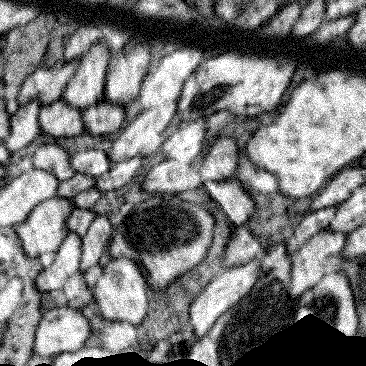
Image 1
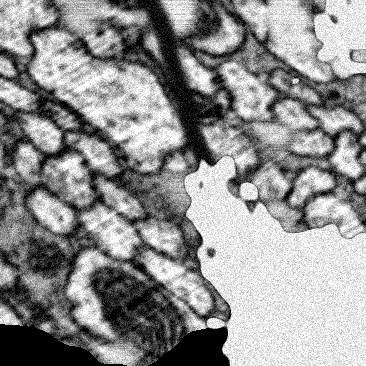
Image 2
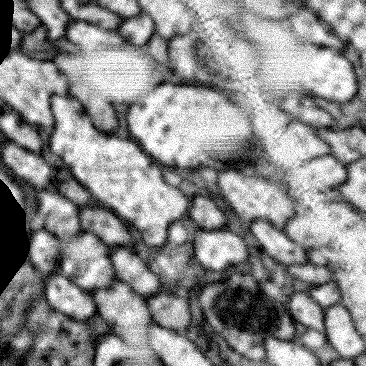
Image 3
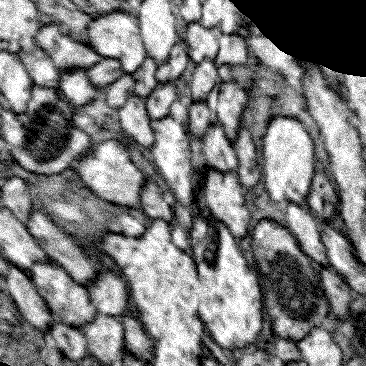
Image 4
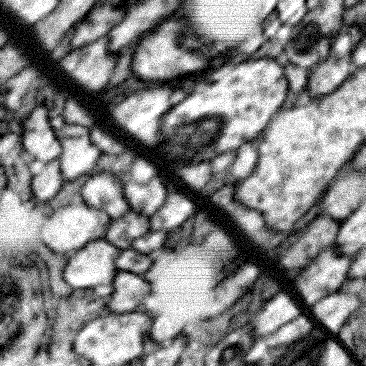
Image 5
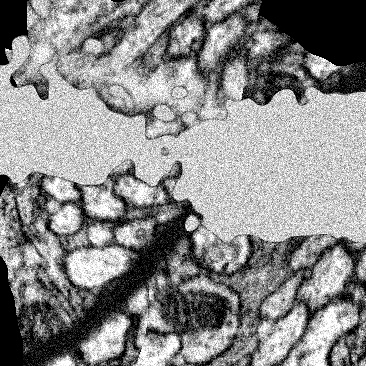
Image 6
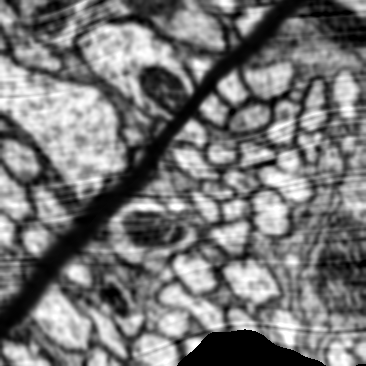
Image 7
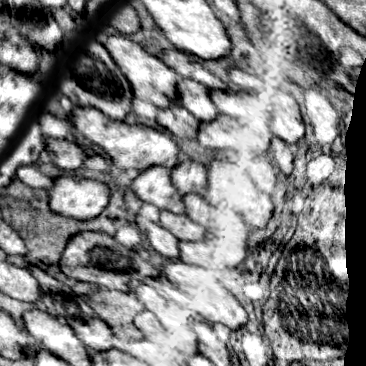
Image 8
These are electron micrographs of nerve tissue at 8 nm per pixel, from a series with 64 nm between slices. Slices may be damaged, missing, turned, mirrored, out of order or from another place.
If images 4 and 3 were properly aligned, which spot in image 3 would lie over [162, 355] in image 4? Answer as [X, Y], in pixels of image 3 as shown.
[58, 148]

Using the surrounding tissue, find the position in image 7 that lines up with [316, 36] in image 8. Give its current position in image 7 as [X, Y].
[358, 13]

